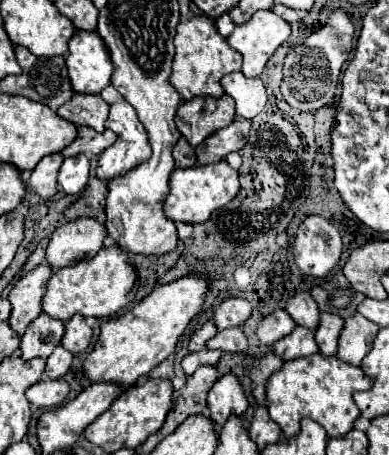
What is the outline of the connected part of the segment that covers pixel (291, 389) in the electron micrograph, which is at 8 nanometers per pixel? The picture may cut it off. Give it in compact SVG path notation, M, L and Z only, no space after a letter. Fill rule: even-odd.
M314 353L310 357L298 357L292 361L284 361L282 369L276 371L272 375L272 379L268 379L268 383L266 383L266 405L268 405L268 413L270 413L272 421L276 421L280 425L280 429L286 437L294 437L300 431L302 417L310 417L316 423L320 423L330 437L342 437L344 433L348 433L352 429L354 419L360 415L360 411L352 399L352 393L358 389L368 389L368 387L372 387L372 379L360 367L340 361L336 355L324 357L322 353Z

